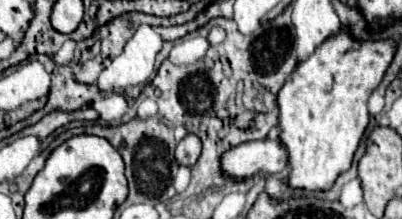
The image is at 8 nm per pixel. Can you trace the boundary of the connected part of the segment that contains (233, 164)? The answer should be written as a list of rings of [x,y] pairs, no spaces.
[[[262,139],[262,141],[248,141],[242,145],[236,145],[222,153],[220,157],[220,169],[226,177],[232,177],[236,181],[244,181],[254,177],[256,173],[280,173],[286,169],[286,149],[284,145],[274,139]]]

